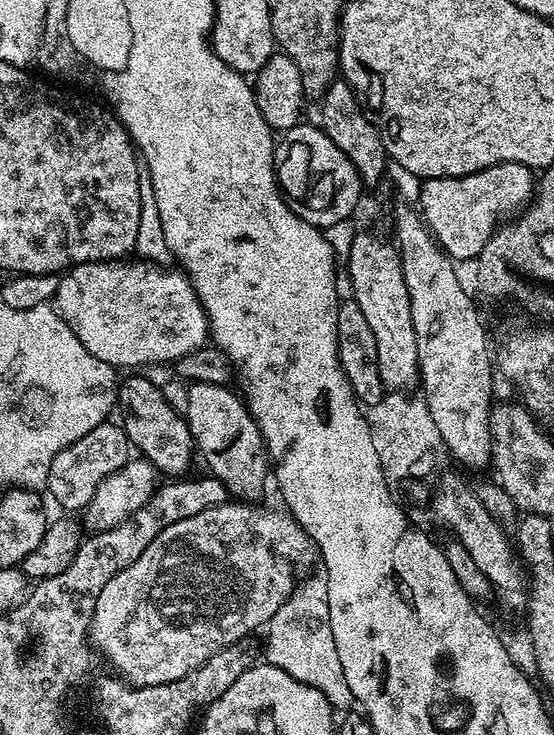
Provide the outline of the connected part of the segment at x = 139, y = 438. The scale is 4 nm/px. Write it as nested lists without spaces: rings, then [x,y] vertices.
[[[144,376],[123,377],[118,388],[118,412],[124,415],[122,427],[128,443],[143,459],[150,461],[157,473],[168,478],[180,478],[194,460],[194,441],[187,419],[166,402],[163,387]]]

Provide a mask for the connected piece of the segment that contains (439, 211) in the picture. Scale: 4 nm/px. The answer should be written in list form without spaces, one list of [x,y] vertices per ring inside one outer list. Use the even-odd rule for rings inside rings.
[[[495,164],[474,174],[424,180],[421,185],[418,208],[429,232],[436,237],[436,243],[453,261],[472,262],[501,221],[523,209],[533,199],[534,172],[525,164]]]

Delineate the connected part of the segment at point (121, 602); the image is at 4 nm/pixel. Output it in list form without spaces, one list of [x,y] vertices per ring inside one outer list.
[[[248,502],[219,504],[210,510],[202,510],[202,514],[194,514],[194,518],[182,518],[182,522],[174,522],[174,526],[166,526],[166,530],[162,530],[162,534],[158,534],[158,538],[154,538],[154,542],[150,542],[150,546],[146,546],[146,550],[142,550],[142,554],[134,563],[123,568],[118,574],[114,574],[114,578],[110,578],[110,582],[106,582],[106,586],[102,586],[100,593],[94,597],[96,612],[92,615],[90,640],[95,651],[103,659],[105,656],[117,668],[113,669],[127,683],[137,688],[145,688],[146,686],[158,686],[166,682],[181,680],[193,668],[198,668],[209,660],[214,653],[234,646],[239,640],[245,639],[249,635],[247,632],[254,631],[259,624],[260,627],[267,625],[268,621],[272,619],[272,615],[282,606],[282,602],[286,602],[286,598],[294,587],[292,560],[288,556],[283,556],[280,552],[275,552],[272,548],[288,548],[291,544],[307,545],[309,538],[304,533],[304,527],[294,519],[291,512],[287,510],[271,512],[268,508],[256,507],[260,506],[253,506]]]

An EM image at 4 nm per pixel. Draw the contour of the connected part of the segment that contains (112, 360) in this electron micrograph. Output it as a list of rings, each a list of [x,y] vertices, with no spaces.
[[[141,258],[73,265],[61,275],[54,297],[57,312],[90,354],[112,367],[175,362],[187,353],[205,347],[210,333],[208,316],[192,288],[191,280],[179,269],[166,269]]]

